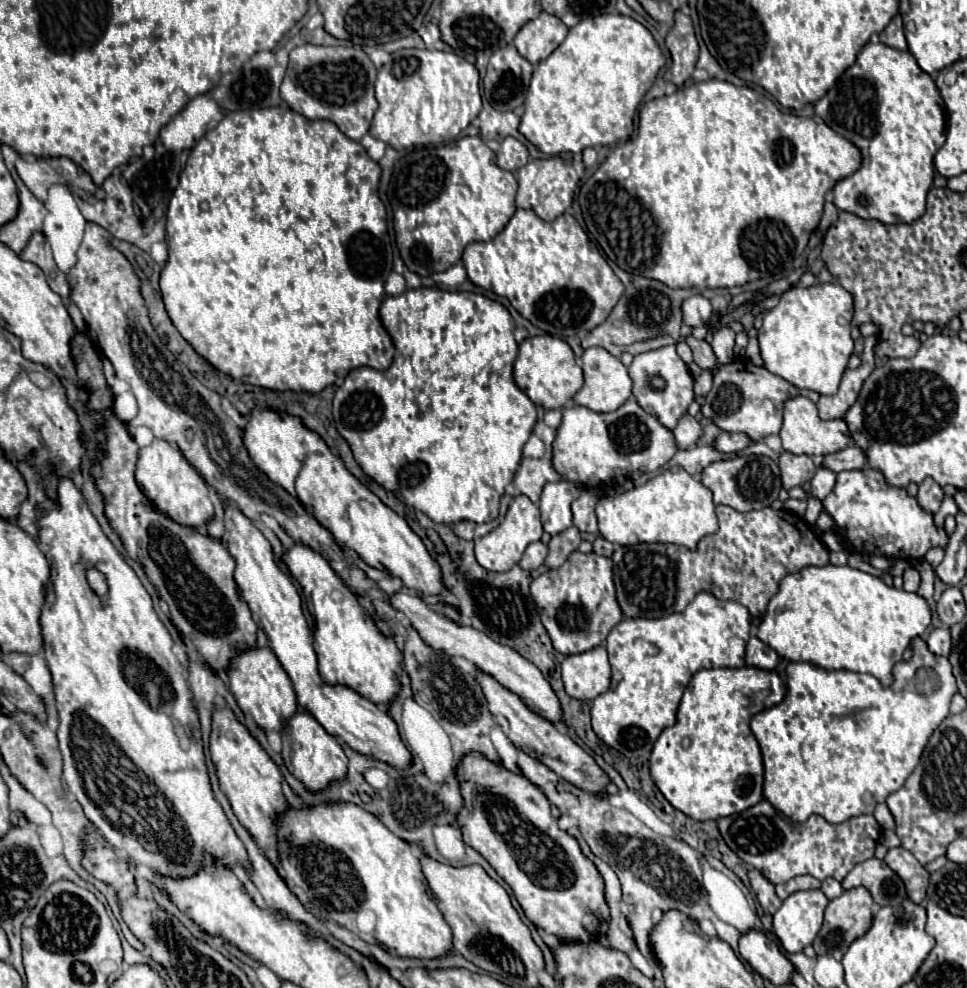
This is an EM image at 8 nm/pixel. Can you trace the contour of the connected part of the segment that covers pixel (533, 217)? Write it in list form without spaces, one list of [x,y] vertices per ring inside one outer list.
[[[517,210],[509,224],[493,240],[471,242],[465,248],[463,266],[475,286],[507,298],[523,318],[557,338],[577,336],[581,330],[593,330],[599,326],[625,290],[623,282],[615,276],[597,246],[587,238],[571,214],[561,214],[553,222],[545,222],[533,210]]]

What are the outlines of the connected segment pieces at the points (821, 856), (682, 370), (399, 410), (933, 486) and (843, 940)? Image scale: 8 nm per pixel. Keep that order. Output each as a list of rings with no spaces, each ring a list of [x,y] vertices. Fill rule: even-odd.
[[[767,800],[717,820],[725,844],[747,864],[757,868],[771,884],[781,884],[799,874],[811,874],[817,880],[835,878],[841,882],[853,866],[873,858],[881,836],[881,826],[873,814],[851,818],[843,824],[831,824],[821,816],[811,816],[807,822],[795,824],[777,812]],[[811,824],[811,834],[809,834]]]
[[[665,346],[665,348],[635,356],[633,364],[629,366],[629,376],[633,380],[645,380],[643,394],[647,398],[649,410],[659,418],[661,424],[673,430],[673,426],[677,424],[677,418],[681,418],[681,414],[685,414],[687,406],[693,402],[693,378],[689,374],[687,364],[677,356],[675,346]]]
[[[417,288],[417,290],[407,290],[399,296],[385,296],[379,308],[379,316],[395,346],[393,364],[383,372],[375,372],[373,368],[363,366],[347,374],[343,386],[335,392],[335,398],[333,398],[333,420],[335,420],[337,432],[347,440],[347,444],[351,446],[353,458],[357,460],[357,464],[363,468],[363,472],[369,478],[373,478],[381,488],[393,492],[401,502],[427,514],[433,522],[453,524],[461,520],[471,520],[471,522],[481,524],[481,522],[495,520],[499,514],[499,500],[505,492],[505,486],[511,484],[513,480],[513,474],[521,462],[523,444],[529,440],[535,420],[537,420],[535,404],[517,388],[513,380],[513,362],[517,358],[517,342],[513,338],[515,324],[509,310],[501,306],[499,302],[489,300],[481,294],[473,294],[473,292]]]
[[[925,478],[925,482],[921,482],[919,486],[919,494],[917,494],[917,502],[925,512],[935,514],[943,502],[943,490],[941,486],[937,486],[937,482],[933,482],[933,478]]]
[[[853,888],[843,892],[839,898],[829,900],[827,908],[825,908],[825,920],[823,920],[823,928],[819,930],[817,938],[813,940],[813,948],[817,956],[833,956],[835,960],[841,960],[845,950],[849,948],[849,944],[853,942],[853,938],[859,938],[871,922],[871,904],[873,900],[869,898],[869,892],[865,888]]]

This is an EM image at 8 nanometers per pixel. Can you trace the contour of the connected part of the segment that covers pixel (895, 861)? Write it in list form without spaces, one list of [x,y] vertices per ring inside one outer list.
[[[891,848],[885,856],[885,864],[903,880],[907,896],[913,902],[923,902],[929,886],[929,872],[917,862],[917,858],[905,848]]]

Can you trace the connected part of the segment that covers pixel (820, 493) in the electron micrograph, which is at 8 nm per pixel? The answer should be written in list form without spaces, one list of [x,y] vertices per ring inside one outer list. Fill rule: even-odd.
[[[817,466],[817,474],[811,480],[811,496],[817,500],[825,500],[835,486],[835,474],[825,470],[825,466]]]

